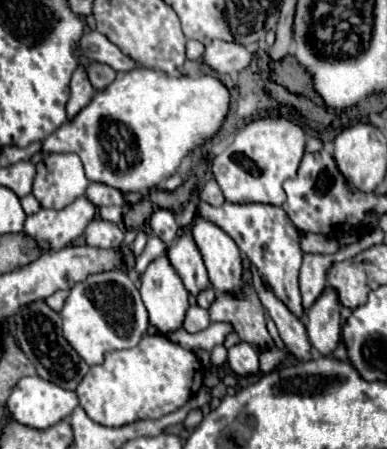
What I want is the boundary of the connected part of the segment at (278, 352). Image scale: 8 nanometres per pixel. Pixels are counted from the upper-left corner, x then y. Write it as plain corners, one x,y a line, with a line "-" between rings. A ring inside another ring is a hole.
243,258
243,284
239,288
239,292
217,292
215,300
209,306
209,316
211,322
227,322
233,326
233,330
239,334
241,340
249,342
251,346
255,346
259,350
259,362
261,362
261,372
271,372
275,370
283,360
285,360
285,352
281,348
275,346
273,338
267,332
265,326
265,308
253,288
253,274
251,274
251,264
247,258
-
267,348
271,348
271,352
267,352

